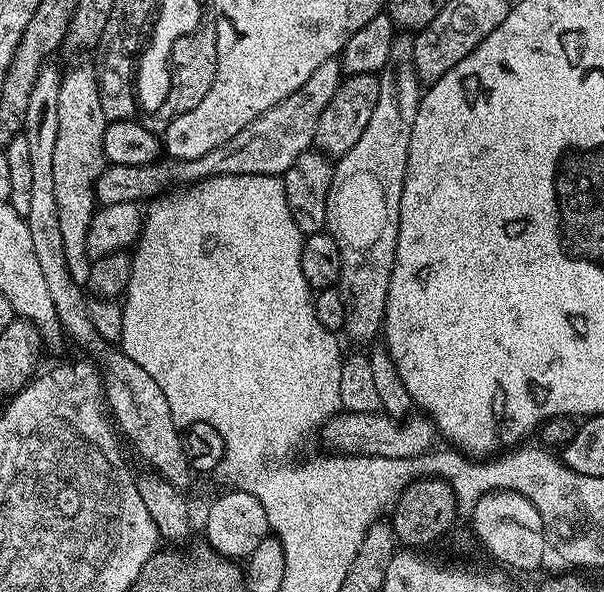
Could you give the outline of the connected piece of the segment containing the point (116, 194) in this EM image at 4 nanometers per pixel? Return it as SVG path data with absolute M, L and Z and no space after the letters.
M336 58L325 60L320 67L312 73L301 88L296 92L290 93L285 100L275 104L273 108L267 109L256 120L250 121L245 128L237 132L236 136L225 144L218 146L205 156L198 157L195 160L177 161L175 159L163 158L157 162L151 162L149 165L113 165L104 167L101 176L95 182L95 199L102 206L119 203L142 203L141 200L151 200L158 197L170 182L179 182L181 186L186 184L195 184L205 181L208 178L214 178L217 175L282 175L292 166L293 161L301 152L310 149L314 145L316 136L317 121L325 110L333 95L337 92L343 79L342 63Z

